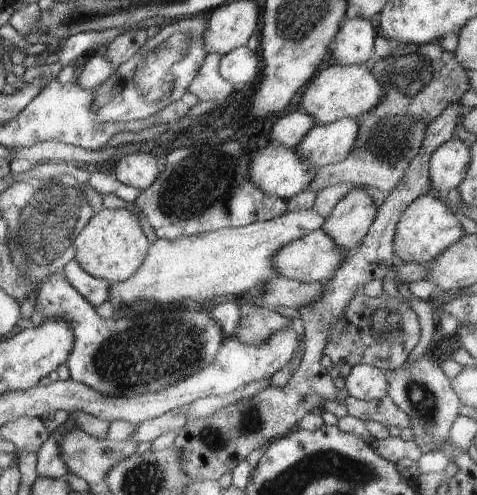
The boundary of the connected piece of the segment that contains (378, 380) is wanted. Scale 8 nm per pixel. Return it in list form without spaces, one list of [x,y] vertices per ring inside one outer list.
[[[359,364],[353,366],[346,376],[346,390],[361,401],[377,401],[386,397],[386,378],[380,367]]]

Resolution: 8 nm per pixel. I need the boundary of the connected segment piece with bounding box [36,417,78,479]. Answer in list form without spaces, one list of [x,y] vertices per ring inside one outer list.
[[[73,417],[67,419],[64,424],[58,426],[51,434],[51,437],[38,450],[36,456],[36,470],[40,477],[48,477],[49,479],[63,479],[66,474],[70,473],[67,463],[62,460],[62,448],[60,442],[64,440],[64,434],[78,430],[74,424]]]

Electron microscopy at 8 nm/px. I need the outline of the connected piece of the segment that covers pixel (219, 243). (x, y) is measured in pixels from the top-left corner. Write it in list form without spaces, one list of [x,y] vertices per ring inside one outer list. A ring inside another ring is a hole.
[[[313,208],[286,212],[275,219],[252,222],[242,227],[224,228],[186,236],[178,240],[158,238],[148,249],[147,260],[130,278],[111,283],[109,301],[114,306],[130,306],[132,302],[172,304],[194,300],[200,304],[222,296],[241,299],[252,288],[272,282],[280,276],[274,268],[276,254],[298,238],[321,229],[327,218]]]

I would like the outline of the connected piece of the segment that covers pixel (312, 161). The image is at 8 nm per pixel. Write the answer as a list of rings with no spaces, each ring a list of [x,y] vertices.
[[[343,118],[332,124],[316,125],[295,147],[308,166],[320,168],[344,160],[356,146],[358,122]]]

